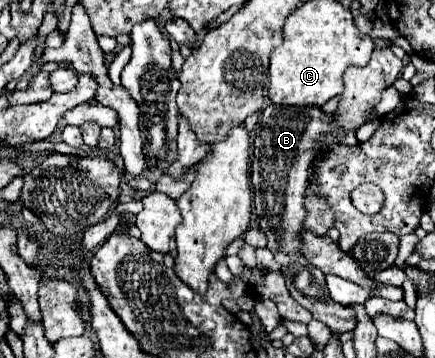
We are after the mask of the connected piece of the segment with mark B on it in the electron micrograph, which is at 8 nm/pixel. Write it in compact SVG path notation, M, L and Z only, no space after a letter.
M268 104L260 112L258 124L252 130L252 140L256 136L256 142L252 142L254 158L250 178L254 182L254 206L260 228L268 238L268 248L272 250L276 262L282 266L290 294L294 296L294 300L298 300L298 304L312 312L314 320L324 322L334 334L344 334L356 328L358 320L354 316L354 310L330 300L330 294L326 292L326 276L300 254L300 230L306 218L304 192L308 186L310 164L316 148L322 144L328 146L330 138L338 138L346 146L360 144L352 132L330 134L332 122L332 114L324 114L320 108Z

